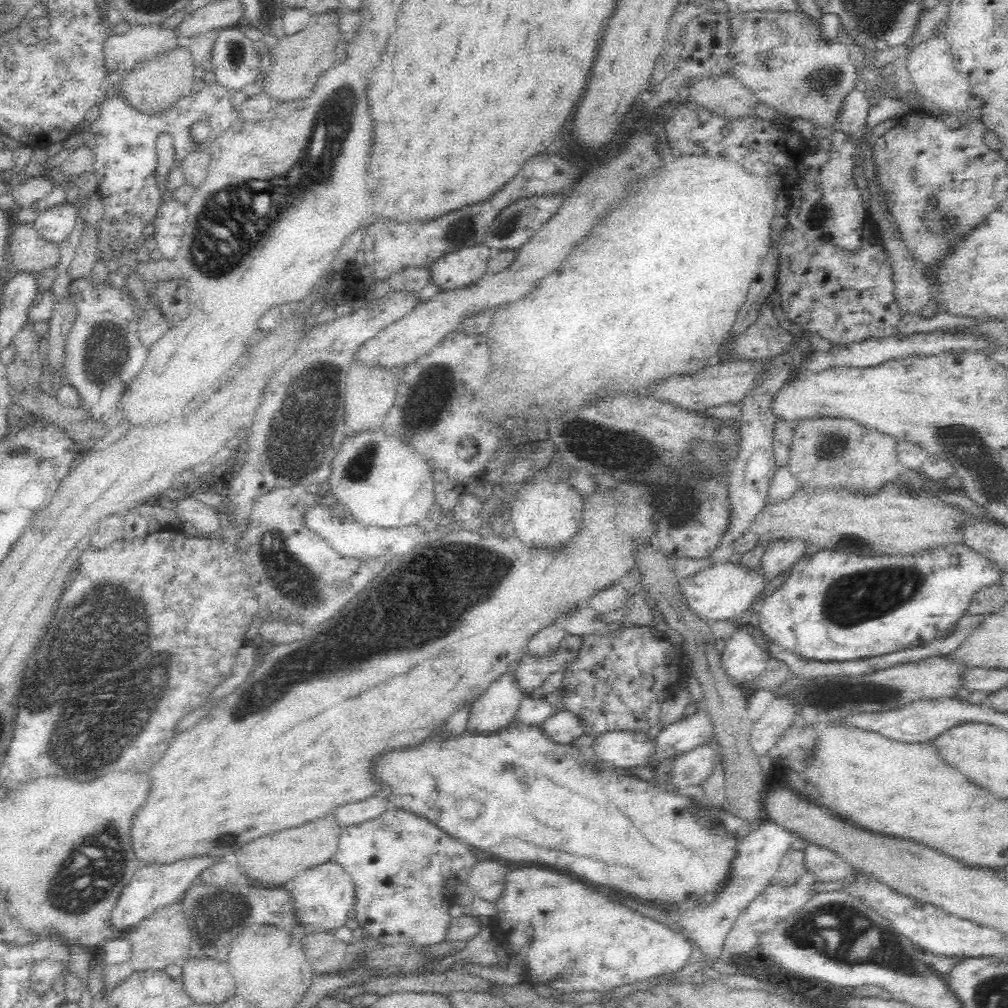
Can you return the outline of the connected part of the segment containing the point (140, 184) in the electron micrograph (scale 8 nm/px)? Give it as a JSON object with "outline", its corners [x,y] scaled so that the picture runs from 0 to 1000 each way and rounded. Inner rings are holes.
{"outline":[[[216,83],[214,89],[206,89],[206,85],[200,87],[204,89],[190,88],[187,95],[179,97],[177,101],[155,113],[137,111],[116,89],[111,97],[105,97],[97,103],[98,114],[88,128],[94,141],[94,160],[90,169],[95,178],[93,196],[98,204],[94,219],[96,258],[103,258],[106,263],[115,254],[118,258],[117,264],[121,266],[123,254],[127,250],[135,250],[137,246],[141,246],[141,242],[146,242],[143,239],[143,226],[154,219],[156,208],[162,200],[154,174],[155,139],[159,133],[169,133],[175,146],[175,162],[167,181],[167,187],[171,189],[184,182],[180,166],[183,155],[196,146],[206,147],[224,127],[240,119],[230,102],[230,88],[220,83]],[[194,121],[203,121],[208,125],[206,135],[198,143],[192,141],[188,134]]]}

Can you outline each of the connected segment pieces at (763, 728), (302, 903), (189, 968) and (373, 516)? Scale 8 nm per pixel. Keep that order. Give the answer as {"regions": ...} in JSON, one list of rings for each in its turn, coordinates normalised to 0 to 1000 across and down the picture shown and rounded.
{"regions":[[[[768,693],[749,714],[743,728],[743,739],[751,754],[756,750],[768,749],[769,740],[776,726],[791,715],[786,712],[788,701],[780,693]]],[[[332,855],[325,857],[315,857],[302,867],[296,867],[288,875],[284,875],[292,903],[294,903],[294,913],[309,923],[330,924],[341,920],[343,913],[350,909],[351,897],[354,891],[352,877],[349,870]]],[[[187,952],[181,968],[187,988],[196,996],[222,996],[232,990],[232,972],[224,954]]],[[[375,425],[371,429],[357,431],[353,435],[341,436],[339,444],[336,444],[328,460],[328,471],[322,482],[331,489],[334,498],[342,500],[355,516],[363,520],[381,524],[423,521],[419,516],[425,515],[426,507],[431,502],[430,471],[419,451],[403,443],[395,436],[383,433],[380,427]]]]}

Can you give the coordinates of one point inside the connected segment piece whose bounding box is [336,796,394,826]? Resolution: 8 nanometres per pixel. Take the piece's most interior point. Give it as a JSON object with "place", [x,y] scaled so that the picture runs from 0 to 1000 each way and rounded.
{"place":[353,806]}

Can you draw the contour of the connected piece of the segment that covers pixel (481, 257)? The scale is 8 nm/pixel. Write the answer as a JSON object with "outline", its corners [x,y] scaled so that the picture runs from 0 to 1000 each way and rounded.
{"outline":[[[480,242],[460,244],[443,250],[429,261],[428,272],[438,288],[460,285],[483,269],[488,248]]]}

